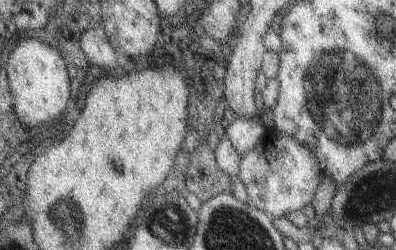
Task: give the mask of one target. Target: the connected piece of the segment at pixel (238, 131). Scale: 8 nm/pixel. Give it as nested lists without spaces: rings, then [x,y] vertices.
[[[239,116],[232,120],[225,128],[224,134],[228,138],[228,142],[232,144],[232,148],[236,150],[238,156],[242,156],[244,152],[253,150],[258,144],[259,138],[264,136],[265,128],[260,121],[260,116]]]

